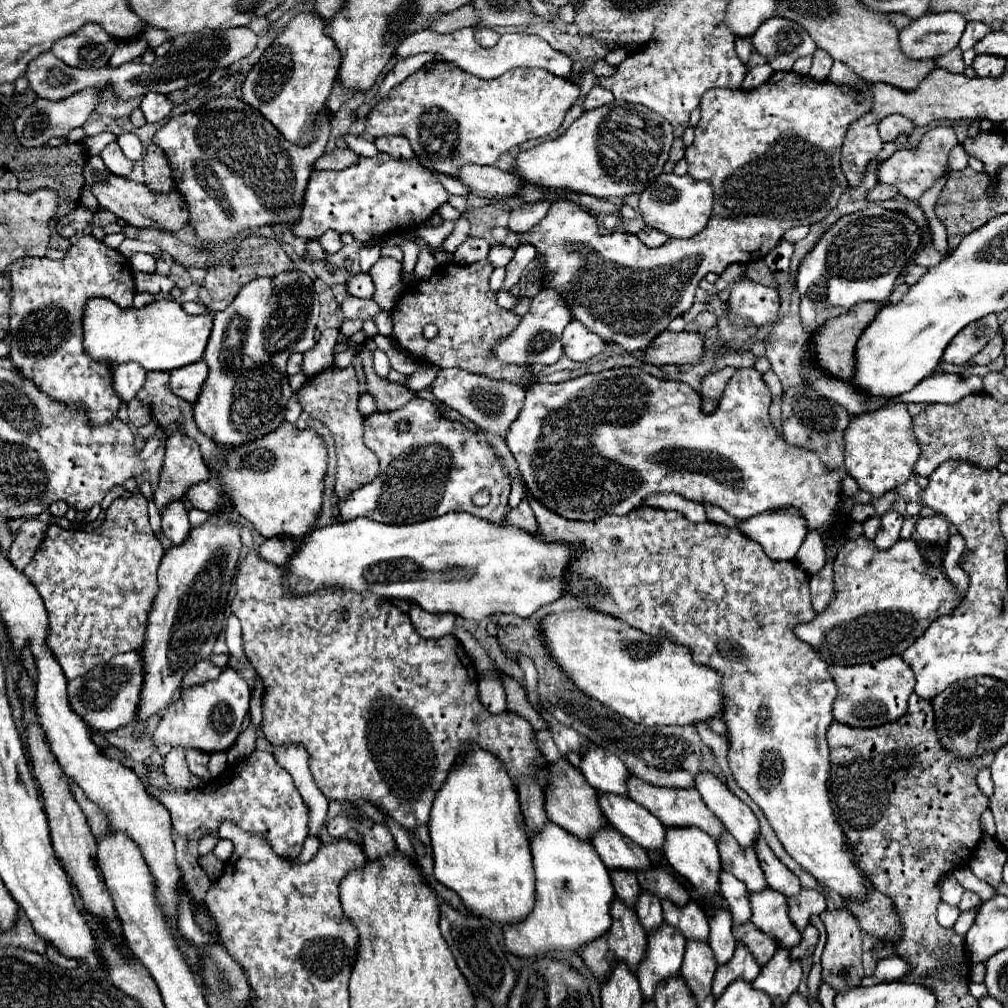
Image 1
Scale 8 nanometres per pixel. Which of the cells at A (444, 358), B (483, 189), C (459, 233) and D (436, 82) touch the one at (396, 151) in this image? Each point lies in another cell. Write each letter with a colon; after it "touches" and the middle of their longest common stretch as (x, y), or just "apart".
A: apart
B: apart
C: apart
D: touches (403, 137)

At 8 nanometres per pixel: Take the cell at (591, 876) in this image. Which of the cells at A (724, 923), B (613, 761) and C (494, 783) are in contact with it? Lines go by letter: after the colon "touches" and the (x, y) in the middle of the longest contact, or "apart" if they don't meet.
A: apart
B: apart
C: touches (535, 887)

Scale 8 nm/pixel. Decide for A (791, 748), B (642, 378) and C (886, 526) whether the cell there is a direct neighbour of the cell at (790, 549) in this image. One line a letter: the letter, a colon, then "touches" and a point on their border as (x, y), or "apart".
A: touches (763, 548)
B: touches (782, 507)
C: apart

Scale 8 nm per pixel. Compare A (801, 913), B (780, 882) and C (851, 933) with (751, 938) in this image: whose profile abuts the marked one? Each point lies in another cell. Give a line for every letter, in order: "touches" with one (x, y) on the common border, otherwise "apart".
A: apart
B: apart
C: apart

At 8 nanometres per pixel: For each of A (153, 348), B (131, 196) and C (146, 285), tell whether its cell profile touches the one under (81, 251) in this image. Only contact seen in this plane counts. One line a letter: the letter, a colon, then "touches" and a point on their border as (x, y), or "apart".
A: touches (82, 329)
B: apart
C: touches (134, 281)

